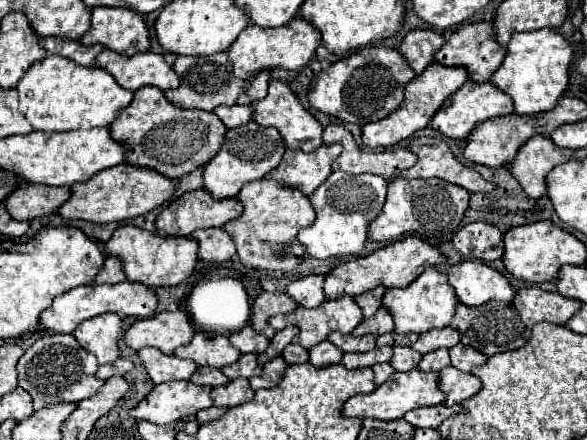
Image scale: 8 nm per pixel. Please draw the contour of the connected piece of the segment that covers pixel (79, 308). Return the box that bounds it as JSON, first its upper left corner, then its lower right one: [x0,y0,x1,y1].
[41,282,157,334]

